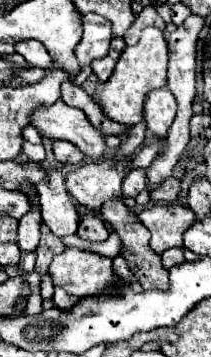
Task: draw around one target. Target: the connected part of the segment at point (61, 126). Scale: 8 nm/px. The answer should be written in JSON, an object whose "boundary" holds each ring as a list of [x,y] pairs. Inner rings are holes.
{"boundary":[[[63,100],[55,102],[49,108],[35,110],[31,116],[31,124],[41,132],[41,136],[75,144],[89,160],[103,158],[107,150],[103,134],[93,128],[85,112],[67,106]]]}

